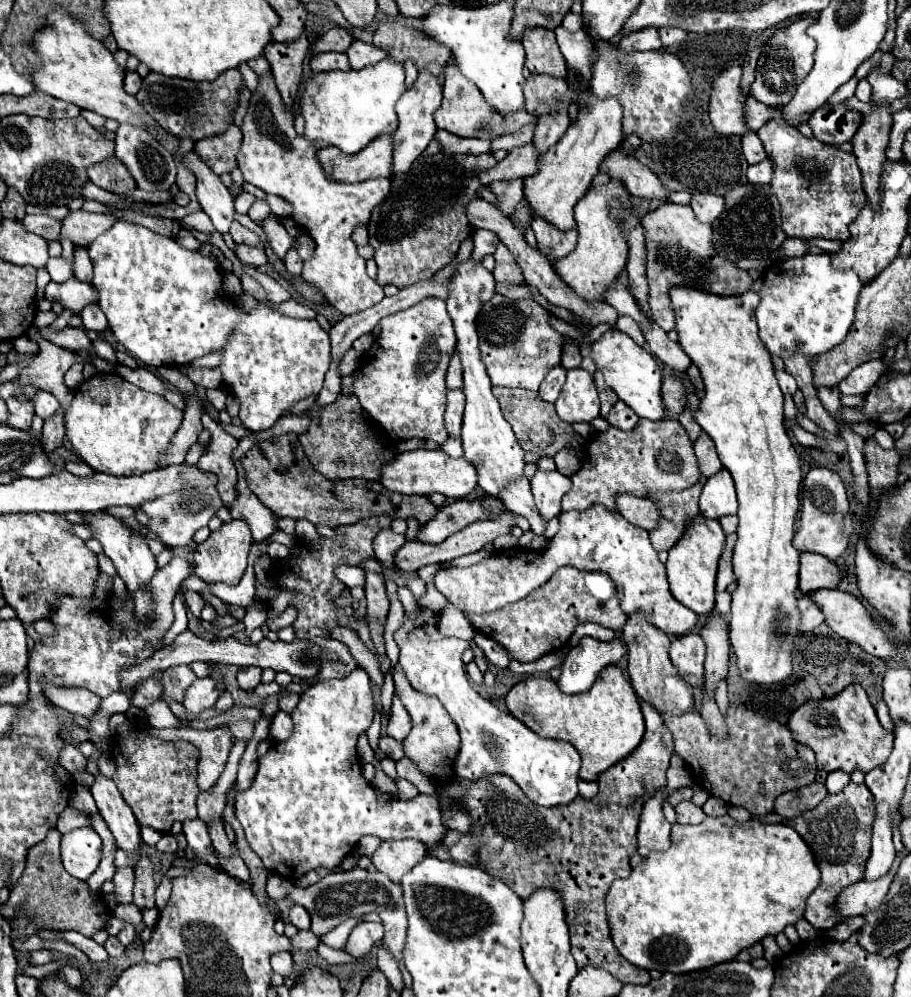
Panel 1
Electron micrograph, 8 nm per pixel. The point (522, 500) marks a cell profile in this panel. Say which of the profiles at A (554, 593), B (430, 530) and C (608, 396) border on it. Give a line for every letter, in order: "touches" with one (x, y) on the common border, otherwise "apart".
A: apart
B: touches (502, 501)
C: apart

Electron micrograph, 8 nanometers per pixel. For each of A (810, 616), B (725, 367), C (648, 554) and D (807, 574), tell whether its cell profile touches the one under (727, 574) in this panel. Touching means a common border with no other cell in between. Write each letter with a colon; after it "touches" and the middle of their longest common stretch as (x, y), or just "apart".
A: apart
B: touches (732, 556)
C: apart
D: apart

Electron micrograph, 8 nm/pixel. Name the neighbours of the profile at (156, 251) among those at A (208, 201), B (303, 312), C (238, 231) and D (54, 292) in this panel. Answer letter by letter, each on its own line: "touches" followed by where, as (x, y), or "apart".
A: apart
B: touches (289, 316)
C: apart
D: touches (96, 291)

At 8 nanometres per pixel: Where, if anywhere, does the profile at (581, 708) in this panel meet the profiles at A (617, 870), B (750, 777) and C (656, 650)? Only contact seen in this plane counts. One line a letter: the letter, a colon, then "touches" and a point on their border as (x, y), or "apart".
A: touches (634, 748)
B: apart
C: touches (632, 688)

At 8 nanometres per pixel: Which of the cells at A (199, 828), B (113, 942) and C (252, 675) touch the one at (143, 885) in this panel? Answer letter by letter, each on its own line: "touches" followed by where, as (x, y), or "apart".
A: apart
B: apart
C: apart

